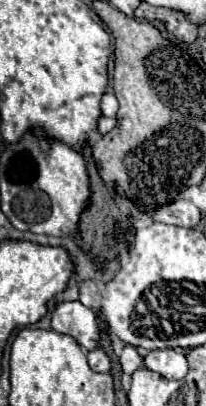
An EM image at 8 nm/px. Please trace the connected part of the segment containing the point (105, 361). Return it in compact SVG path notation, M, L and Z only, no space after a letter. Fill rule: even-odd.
M103 349L89 351L87 361L89 361L89 367L93 371L97 371L97 373L109 373L109 369L111 369L111 361L109 361L109 357L107 357L107 353Z

